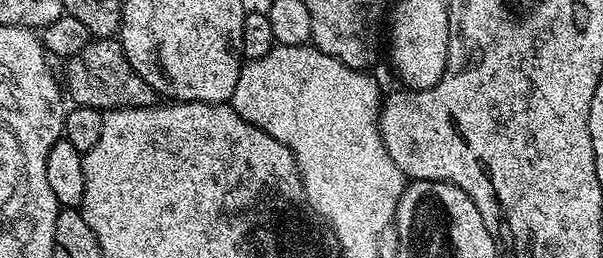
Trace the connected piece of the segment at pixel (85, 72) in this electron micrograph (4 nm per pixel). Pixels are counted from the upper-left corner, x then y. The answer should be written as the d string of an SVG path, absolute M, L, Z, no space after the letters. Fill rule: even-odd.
M93 38L85 48L78 50L78 54L74 54L66 61L66 68L68 68L66 92L73 105L81 104L91 108L111 110L114 108L151 108L157 103L157 92L136 73L134 66L130 66L130 62L124 53L124 47L120 45L119 39Z

